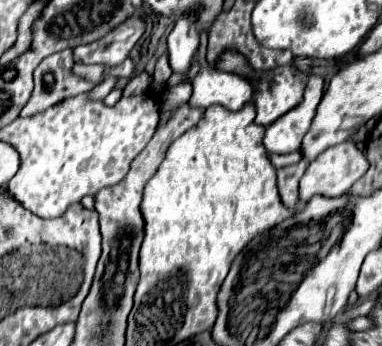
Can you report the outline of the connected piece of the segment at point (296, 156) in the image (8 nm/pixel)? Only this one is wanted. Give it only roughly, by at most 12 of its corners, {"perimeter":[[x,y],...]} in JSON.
{"perimeter":[[270,154],[276,168],[296,164],[302,154]]}

